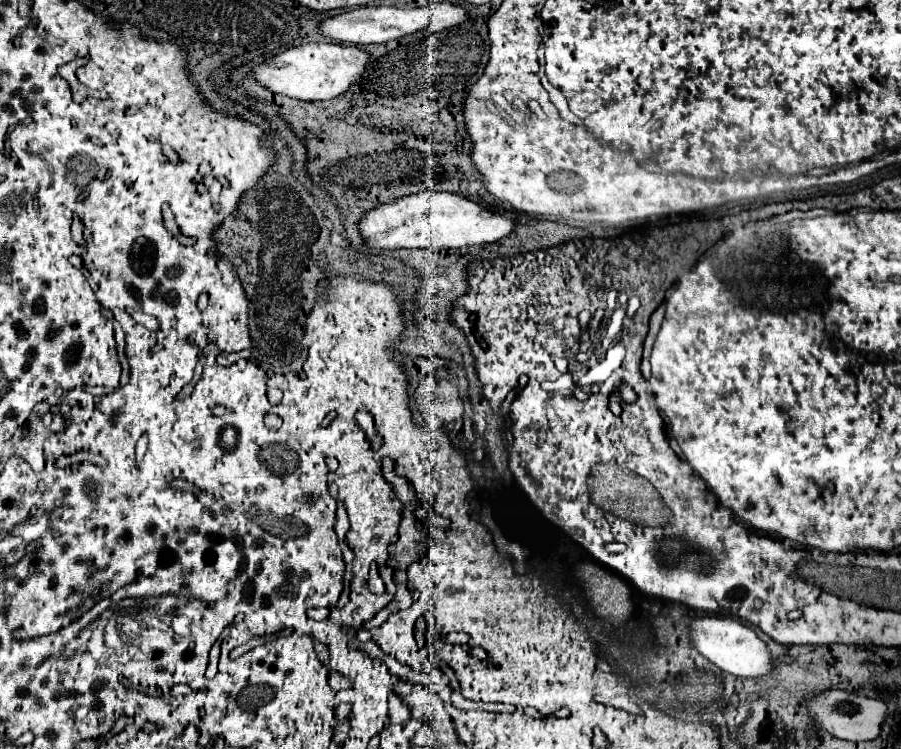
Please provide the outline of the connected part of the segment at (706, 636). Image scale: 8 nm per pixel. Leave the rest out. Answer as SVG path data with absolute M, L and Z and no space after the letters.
M703 616L703 618L695 618L687 630L689 630L691 644L697 648L697 652L705 656L711 664L721 668L723 672L729 672L741 678L753 678L753 676L763 676L771 670L771 652L765 646L765 642L759 640L749 626L741 624L735 618Z

